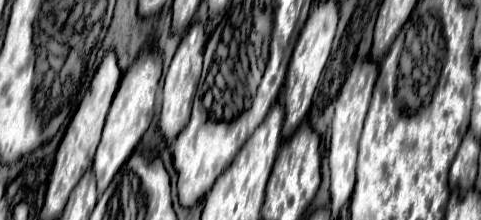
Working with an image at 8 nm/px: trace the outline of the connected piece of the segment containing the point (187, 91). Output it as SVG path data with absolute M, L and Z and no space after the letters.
M195 21L187 33L183 35L177 53L169 65L169 71L165 75L165 87L163 87L163 107L161 107L161 117L159 117L159 129L165 139L175 141L177 133L187 125L189 113L191 113L191 103L193 95L199 85L201 77L201 63L203 63L203 47L205 47L205 29Z

